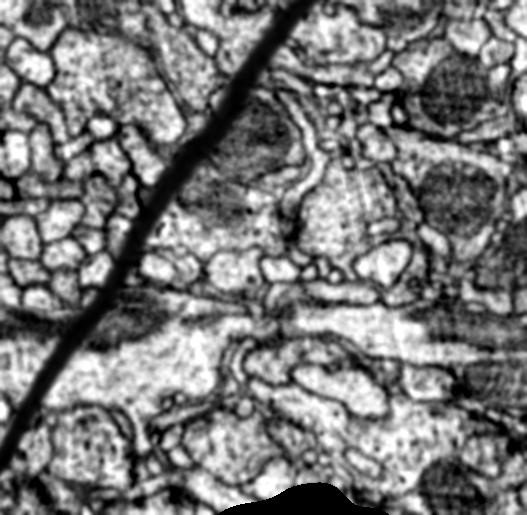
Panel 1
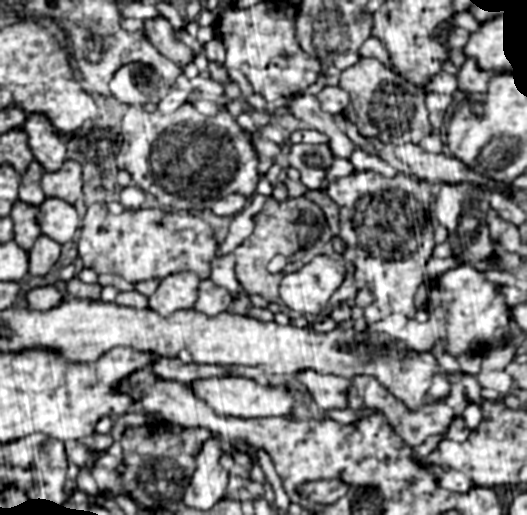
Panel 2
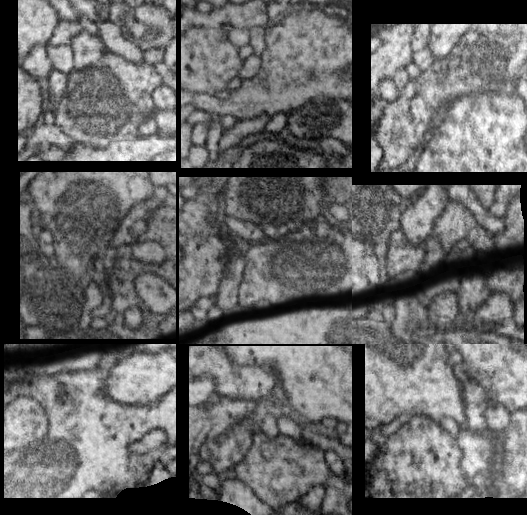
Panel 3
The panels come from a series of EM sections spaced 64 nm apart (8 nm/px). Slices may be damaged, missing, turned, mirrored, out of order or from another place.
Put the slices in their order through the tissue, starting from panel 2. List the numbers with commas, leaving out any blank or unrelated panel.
2, 1, 3

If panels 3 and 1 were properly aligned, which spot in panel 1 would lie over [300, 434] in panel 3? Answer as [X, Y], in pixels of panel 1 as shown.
[210, 412]

